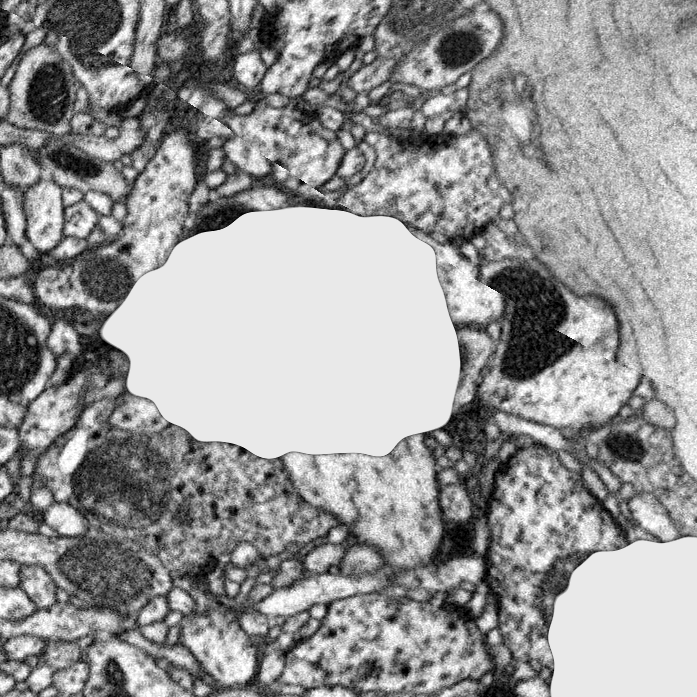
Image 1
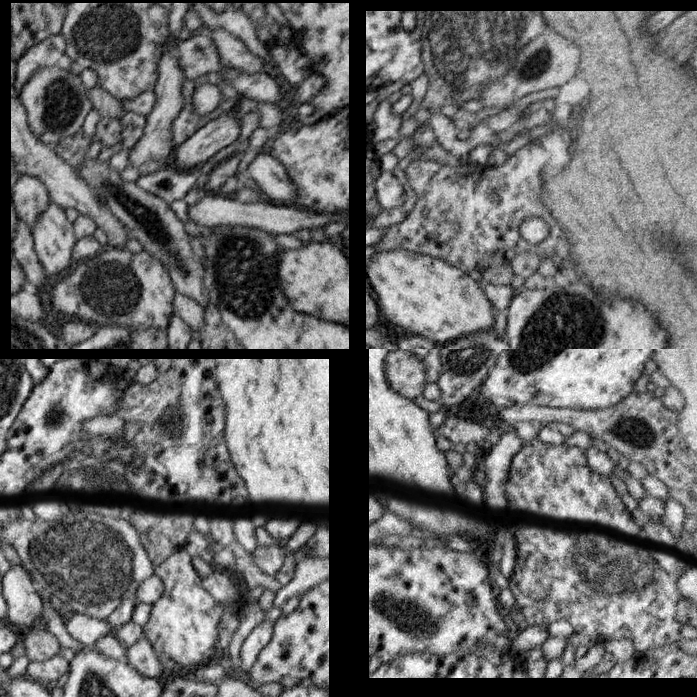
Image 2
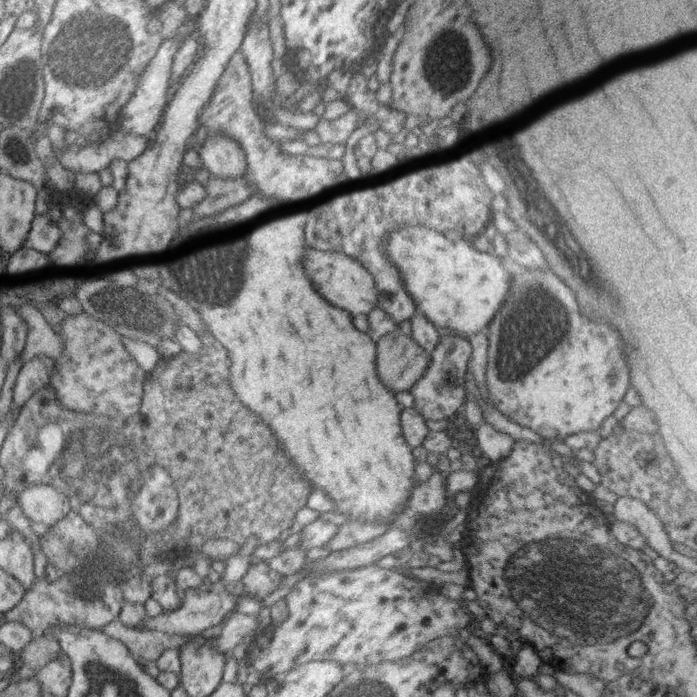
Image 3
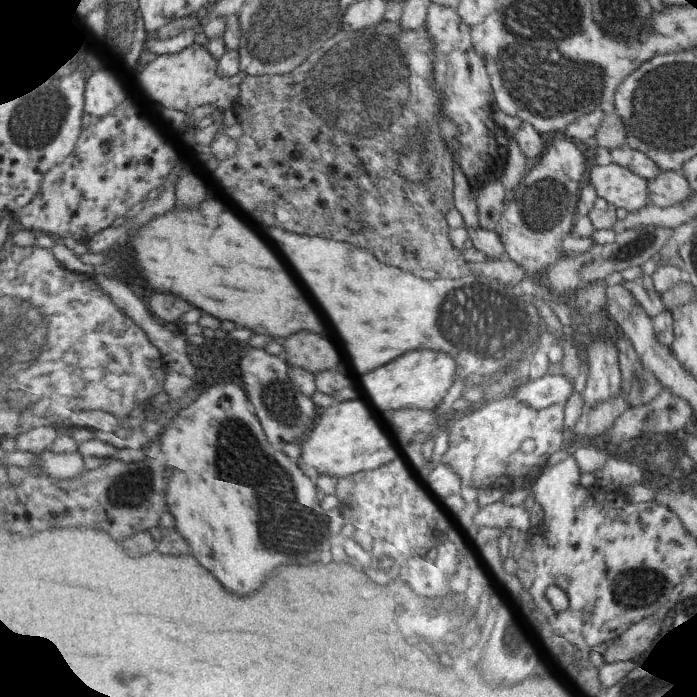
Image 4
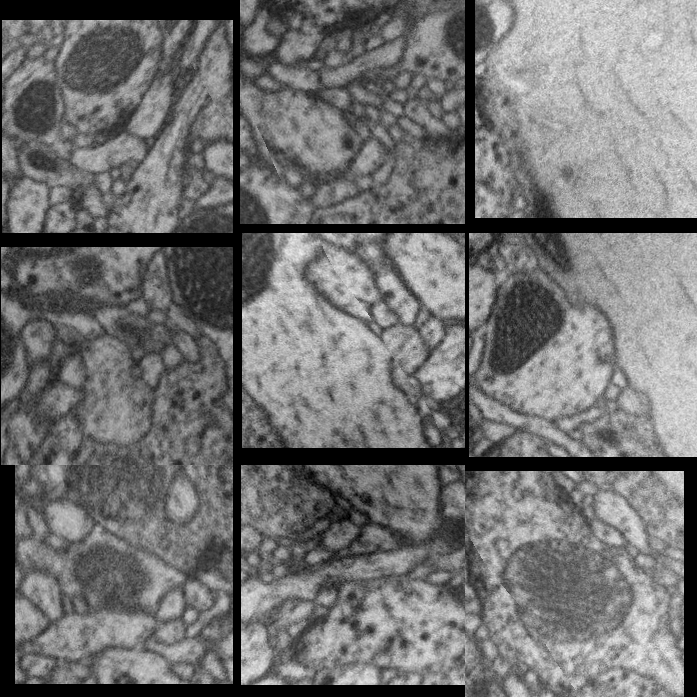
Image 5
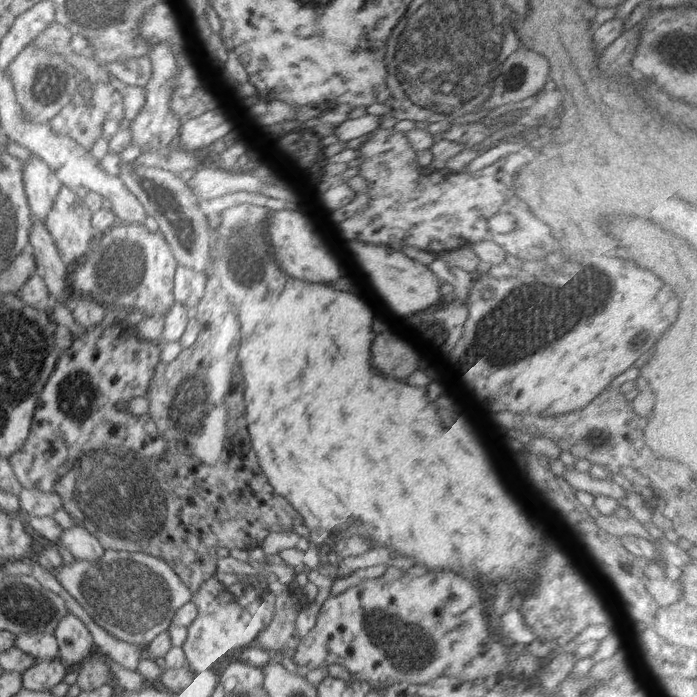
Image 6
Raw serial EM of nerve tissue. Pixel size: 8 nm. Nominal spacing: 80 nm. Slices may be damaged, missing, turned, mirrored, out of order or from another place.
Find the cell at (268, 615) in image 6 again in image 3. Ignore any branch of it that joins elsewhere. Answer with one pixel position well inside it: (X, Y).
(201, 669)

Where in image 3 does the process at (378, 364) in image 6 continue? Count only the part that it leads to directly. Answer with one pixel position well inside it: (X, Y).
(399, 364)

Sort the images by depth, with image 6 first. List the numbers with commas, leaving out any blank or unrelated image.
6, 2, 4, 1, 5, 3

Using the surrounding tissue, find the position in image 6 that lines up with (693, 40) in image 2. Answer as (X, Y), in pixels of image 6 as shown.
(649, 44)

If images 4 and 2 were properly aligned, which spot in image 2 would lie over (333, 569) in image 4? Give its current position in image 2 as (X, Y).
(571, 272)

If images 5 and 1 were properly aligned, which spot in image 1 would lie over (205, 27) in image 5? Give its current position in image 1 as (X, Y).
(196, 26)

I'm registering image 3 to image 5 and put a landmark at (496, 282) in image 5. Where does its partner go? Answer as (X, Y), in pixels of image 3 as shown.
(498, 270)

